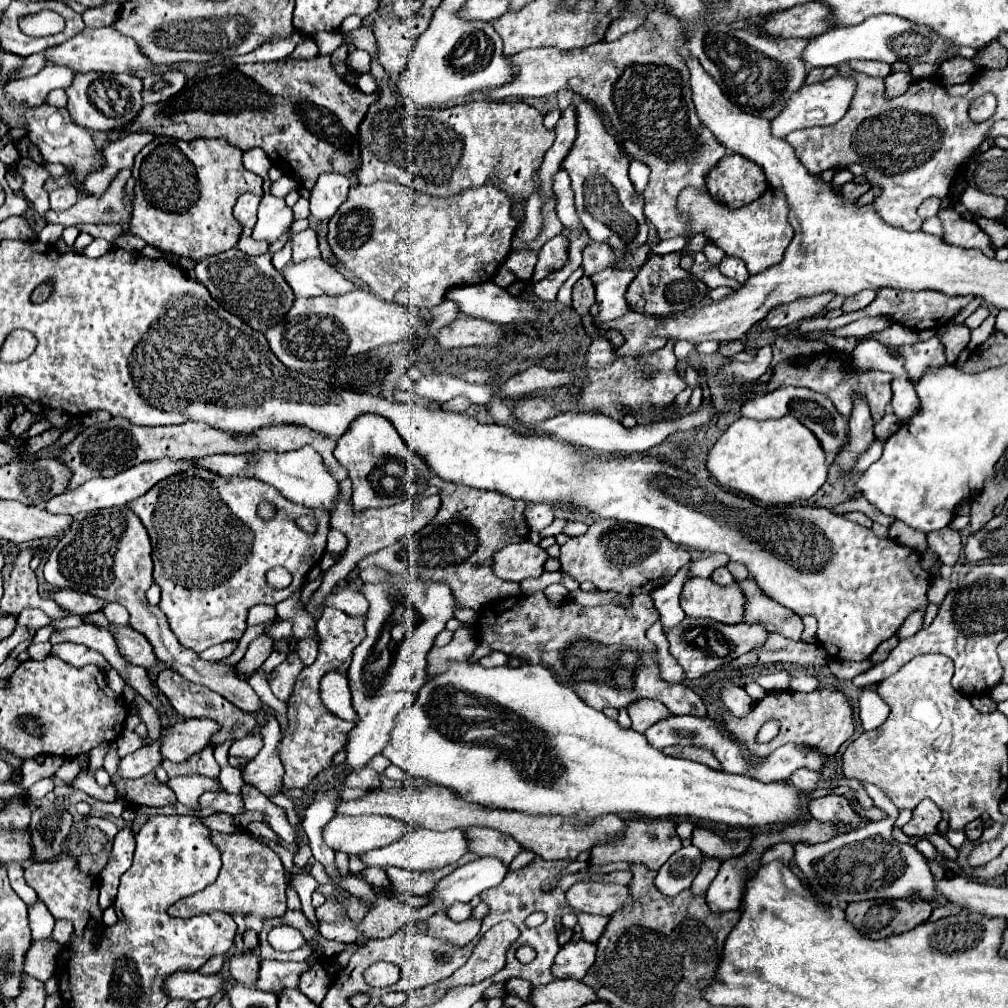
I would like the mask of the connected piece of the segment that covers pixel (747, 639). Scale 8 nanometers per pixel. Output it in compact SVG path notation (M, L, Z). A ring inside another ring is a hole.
M686 616L678 626L670 628L666 632L666 638L670 642L670 654L678 660L678 664L684 668L684 674L688 680L702 678L718 668L722 668L726 662L732 662L734 658L742 656L744 652L762 646L766 642L766 630L758 624L722 624L712 618L690 618Z

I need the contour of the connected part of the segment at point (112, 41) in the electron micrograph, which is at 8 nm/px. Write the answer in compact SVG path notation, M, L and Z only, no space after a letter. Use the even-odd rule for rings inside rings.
M110 26L96 28L96 30L86 28L80 34L76 34L74 38L66 40L64 44L48 48L46 50L46 64L68 66L74 74L78 74L78 72L80 74L86 74L86 72L104 72L104 74L108 74L108 72L112 72L112 74L128 72L128 74L134 74L134 72L152 68L152 64L148 64L148 58L144 58L140 54L138 46L130 38L120 36L120 32L112 30Z

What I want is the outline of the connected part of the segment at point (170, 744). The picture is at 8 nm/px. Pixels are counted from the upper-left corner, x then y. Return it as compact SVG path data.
M208 718L200 720L178 720L176 724L168 726L162 734L160 752L164 758L172 762L188 760L192 754L200 752L208 746L208 738L218 730L216 722Z

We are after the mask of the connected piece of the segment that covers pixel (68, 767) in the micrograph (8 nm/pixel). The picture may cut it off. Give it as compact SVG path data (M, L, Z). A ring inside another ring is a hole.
M65 758L64 763L58 768L58 778L64 782L70 782L80 772L80 765L77 758Z

